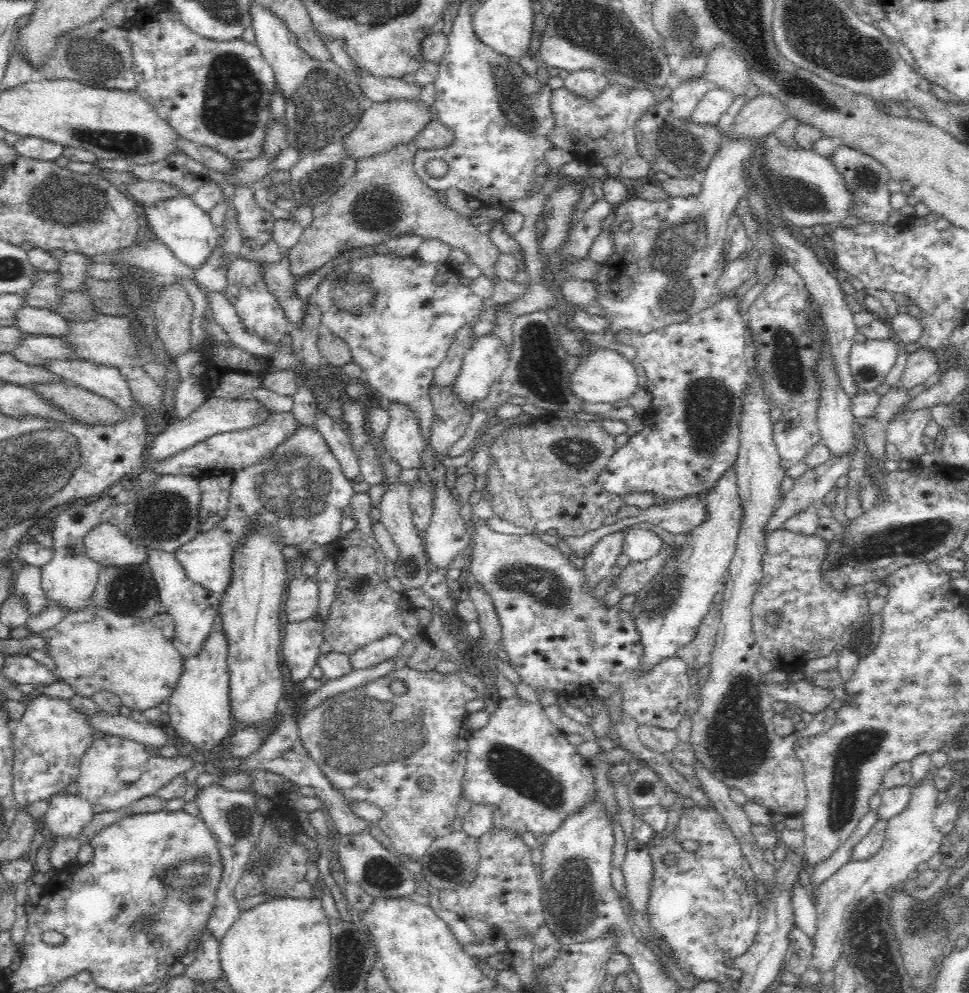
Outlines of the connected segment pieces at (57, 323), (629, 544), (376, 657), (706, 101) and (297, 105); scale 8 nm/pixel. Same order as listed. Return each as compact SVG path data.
M23 305L20 310L14 312L14 324L16 329L26 335L46 335L59 338L65 332L68 321L56 313L45 308L34 308Z
M627 523L621 552L631 560L646 560L661 551L664 542L649 525Z
M388 634L359 648L349 655L353 670L370 668L378 662L384 662L384 659L394 656L404 643L405 640L397 634Z
M718 88L708 90L688 120L698 125L716 125L734 100L728 92L722 92Z
M251 3L251 6L252 17L255 18L255 25L253 26L255 42L262 51L266 62L273 68L277 89L280 90L286 105L284 118L286 138L284 146L294 147L303 154L324 148L327 144L339 142L350 135L360 122L364 111L368 110L374 102L363 96L357 80L342 70L335 62L332 62L332 58L330 60L312 58L297 44L289 40L287 27L275 18L272 12L267 12L264 8L255 6L254 3Z

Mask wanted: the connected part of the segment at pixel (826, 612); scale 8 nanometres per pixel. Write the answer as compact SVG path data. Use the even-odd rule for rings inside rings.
M783 526L767 534L764 576L751 604L752 630L764 658L769 658L774 668L787 673L813 658L837 651L845 628L854 624L860 614L868 612L865 586L833 591L821 579L820 560L826 544L827 541L816 534L800 534ZM768 612L780 614L776 624L766 622Z

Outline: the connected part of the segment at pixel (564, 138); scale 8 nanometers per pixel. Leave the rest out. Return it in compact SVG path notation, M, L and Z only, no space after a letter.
M606 86L606 90L598 98L594 98L592 102L583 102L566 88L558 88L558 90L553 90L552 99L550 100L555 124L546 137L548 137L548 141L551 142L553 147L569 151L574 159L583 162L589 168L594 164L605 164L607 176L619 177L619 167L624 160L632 158L632 156L638 153L635 137L636 121L644 110L657 103L655 95L649 92L648 89L629 90L622 86Z

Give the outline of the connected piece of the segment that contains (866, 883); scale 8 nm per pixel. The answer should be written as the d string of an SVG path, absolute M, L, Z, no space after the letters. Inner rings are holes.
M935 766L932 767L921 782L912 789L908 806L898 816L887 820L882 848L871 859L849 860L816 888L817 930L811 937L813 956L808 965L810 970L815 968L822 973L822 976L829 970L834 970L842 956L842 946L849 930L848 912L852 912L864 898L871 894L884 892L894 884L901 885L908 875L916 870L920 862L928 861L943 845L944 835L932 824L932 812L943 797L933 782L937 770Z

